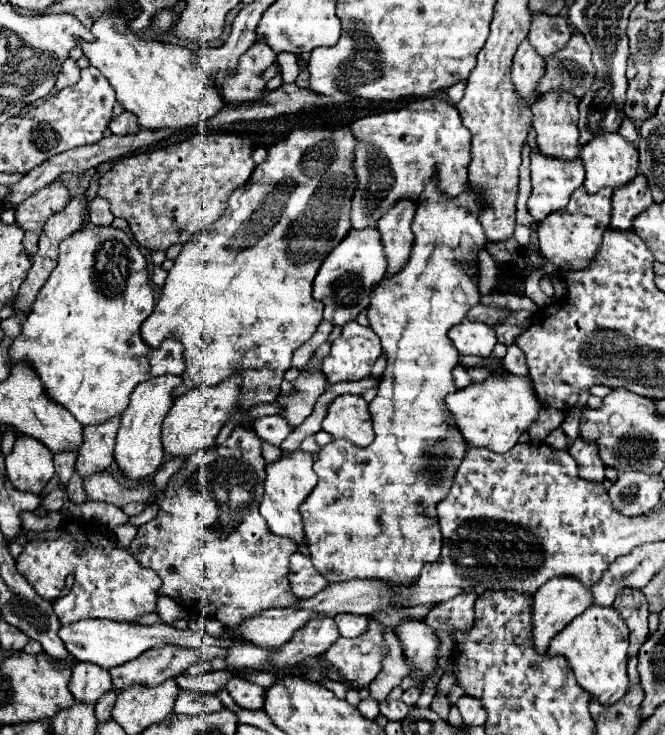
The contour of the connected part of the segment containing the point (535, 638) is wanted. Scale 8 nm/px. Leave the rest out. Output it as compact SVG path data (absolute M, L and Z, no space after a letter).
M556 578L556 580L550 580L548 584L544 584L544 588L540 588L540 592L536 592L534 604L532 604L532 642L534 642L532 646L538 652L546 652L550 640L566 624L570 624L576 616L580 616L590 604L592 604L590 588L584 586L584 584L580 584L578 580Z

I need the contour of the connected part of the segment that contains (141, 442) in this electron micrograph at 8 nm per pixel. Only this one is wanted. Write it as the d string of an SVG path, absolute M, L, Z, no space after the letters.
M160 376L148 382L142 382L136 386L136 390L130 396L128 408L120 416L120 428L116 434L116 446L114 446L114 460L118 470L130 478L130 480L144 480L152 476L164 460L164 450L160 442L160 428L162 422L172 408L172 390L180 386L180 376Z

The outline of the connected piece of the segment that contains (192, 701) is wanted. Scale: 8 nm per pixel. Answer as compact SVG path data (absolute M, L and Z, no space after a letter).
M180 692L174 704L176 714L212 714L218 710L222 710L222 702L218 696L196 692Z

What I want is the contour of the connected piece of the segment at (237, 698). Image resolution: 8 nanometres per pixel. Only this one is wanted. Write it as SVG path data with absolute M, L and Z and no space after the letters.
M232 678L228 682L226 690L230 692L232 700L244 710L262 710L262 706L264 706L266 690L254 682L248 682L242 678Z

